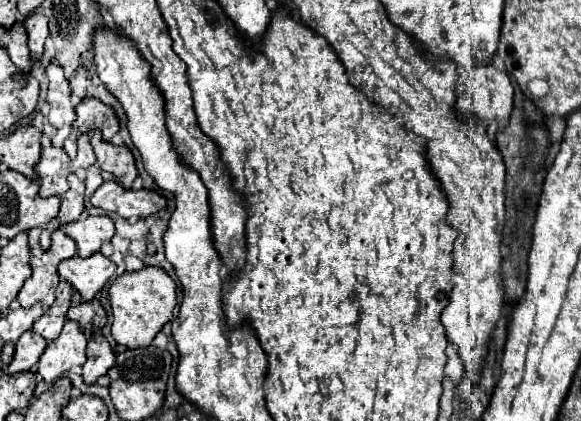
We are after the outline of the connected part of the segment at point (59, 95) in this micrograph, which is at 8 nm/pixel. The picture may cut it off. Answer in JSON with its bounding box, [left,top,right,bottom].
[46,63,76,127]

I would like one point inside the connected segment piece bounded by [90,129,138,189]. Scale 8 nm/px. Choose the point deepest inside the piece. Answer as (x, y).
(117, 159)

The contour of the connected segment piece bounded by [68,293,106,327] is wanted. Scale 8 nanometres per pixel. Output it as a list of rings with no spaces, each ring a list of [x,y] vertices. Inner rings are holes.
[[[74,293],[74,295],[72,295],[72,307],[70,307],[70,311],[68,311],[68,319],[78,321],[82,327],[90,325],[92,321],[94,321],[94,323],[98,321],[98,327],[102,327],[106,319],[104,319],[102,313],[98,313],[98,307],[100,307],[100,305],[98,305],[96,301],[84,303],[84,301],[80,299],[80,295]]]

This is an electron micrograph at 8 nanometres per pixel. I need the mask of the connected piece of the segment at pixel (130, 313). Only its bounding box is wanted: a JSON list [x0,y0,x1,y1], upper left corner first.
[110,267,176,349]

